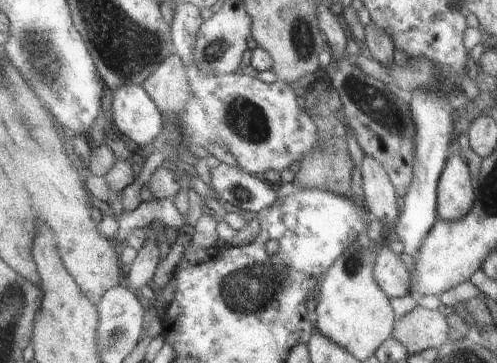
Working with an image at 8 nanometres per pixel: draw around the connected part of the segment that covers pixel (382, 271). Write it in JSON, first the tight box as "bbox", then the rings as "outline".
{"bbox":[374,246,411,297],"outline":[[[381,246],[377,255],[374,275],[376,283],[380,285],[388,297],[403,297],[411,291],[409,271],[403,265],[401,257],[395,255],[389,246]]]}

